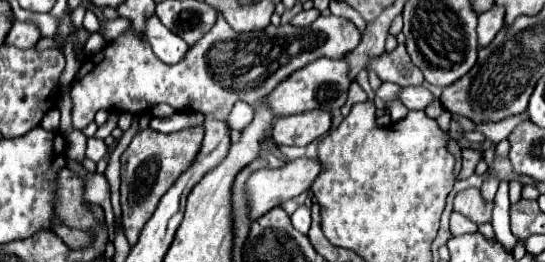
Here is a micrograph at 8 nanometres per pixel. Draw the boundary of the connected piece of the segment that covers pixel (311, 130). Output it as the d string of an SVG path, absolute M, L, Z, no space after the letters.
M306 111L300 115L280 117L274 123L272 139L278 145L306 147L318 137L326 135L332 127L332 115L328 111Z

